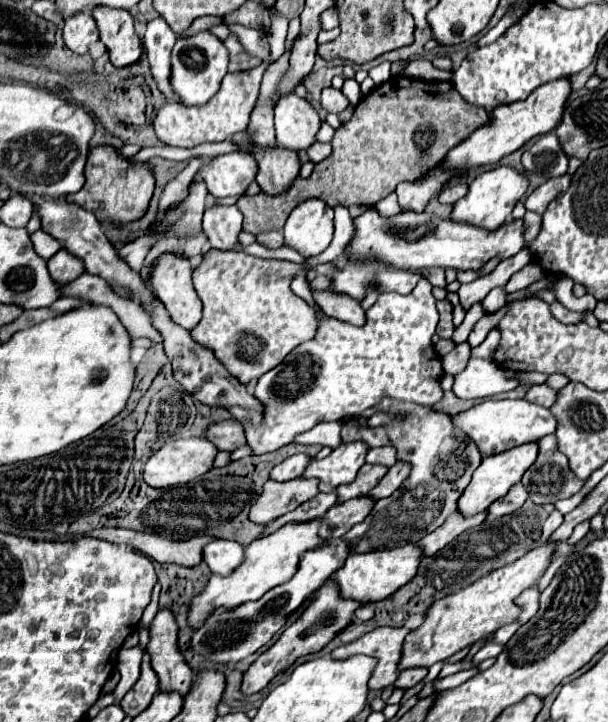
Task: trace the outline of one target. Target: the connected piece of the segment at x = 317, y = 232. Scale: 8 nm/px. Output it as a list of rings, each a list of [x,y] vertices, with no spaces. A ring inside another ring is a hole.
[[[309,199],[303,205],[299,205],[297,209],[293,209],[293,213],[289,215],[283,231],[285,231],[285,245],[287,247],[295,249],[303,259],[317,257],[331,243],[331,237],[333,237],[333,209],[329,209],[319,199]]]

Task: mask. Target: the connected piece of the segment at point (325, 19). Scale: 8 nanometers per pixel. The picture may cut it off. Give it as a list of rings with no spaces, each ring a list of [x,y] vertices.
[[[335,7],[327,9],[321,15],[321,25],[323,25],[323,29],[335,29],[335,27],[339,27],[339,17],[337,17],[337,9]]]

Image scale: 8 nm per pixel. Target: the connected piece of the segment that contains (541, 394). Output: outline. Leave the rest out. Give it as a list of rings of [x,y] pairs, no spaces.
[[[533,385],[529,393],[525,395],[525,399],[537,405],[543,405],[543,407],[551,407],[553,401],[557,399],[557,391],[551,389],[549,385]]]

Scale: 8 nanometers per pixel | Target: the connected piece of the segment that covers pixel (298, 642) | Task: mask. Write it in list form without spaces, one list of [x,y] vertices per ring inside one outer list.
[[[333,577],[329,581],[325,581],[317,593],[315,599],[305,607],[305,611],[301,613],[301,617],[283,631],[283,635],[277,639],[277,643],[273,643],[265,653],[261,653],[257,657],[257,661],[247,669],[245,677],[243,677],[243,685],[241,691],[245,695],[257,693],[261,691],[277,673],[289,669],[299,657],[311,655],[321,651],[337,633],[341,633],[355,617],[355,609],[359,609],[363,603],[353,601],[353,599],[341,599],[341,595],[337,593],[337,583],[333,581]]]

